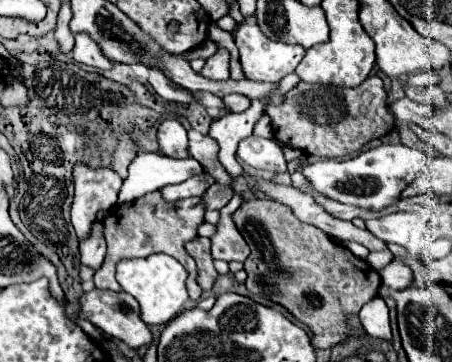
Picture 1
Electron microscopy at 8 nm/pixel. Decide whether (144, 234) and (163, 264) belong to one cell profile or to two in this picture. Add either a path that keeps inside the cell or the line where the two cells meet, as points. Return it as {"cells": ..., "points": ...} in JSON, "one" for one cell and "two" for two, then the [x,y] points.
{"cells":"two","points":[[121,290],[121,285],[115,278],[116,267],[121,260],[149,257],[153,254],[163,253],[177,259],[188,270],[186,285],[190,303]]}

